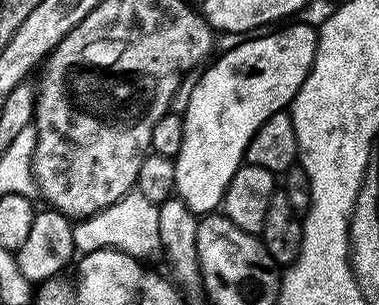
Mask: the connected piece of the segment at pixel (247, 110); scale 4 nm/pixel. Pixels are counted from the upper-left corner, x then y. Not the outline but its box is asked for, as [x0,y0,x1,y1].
[175,21,317,217]

